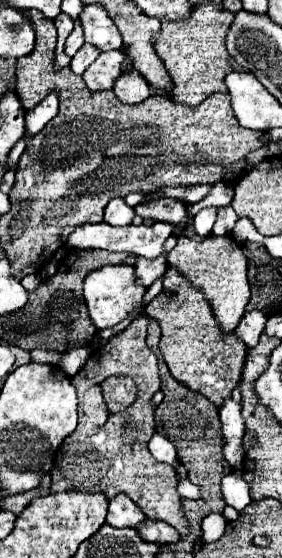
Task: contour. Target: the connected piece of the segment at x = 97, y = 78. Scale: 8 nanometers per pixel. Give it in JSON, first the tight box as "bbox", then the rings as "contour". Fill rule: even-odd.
{"bbox":[83,50,123,90],"contour":[[[113,50],[113,52],[101,52],[97,60],[83,72],[83,80],[91,90],[103,90],[103,88],[113,88],[113,80],[123,72],[123,52]]]}

